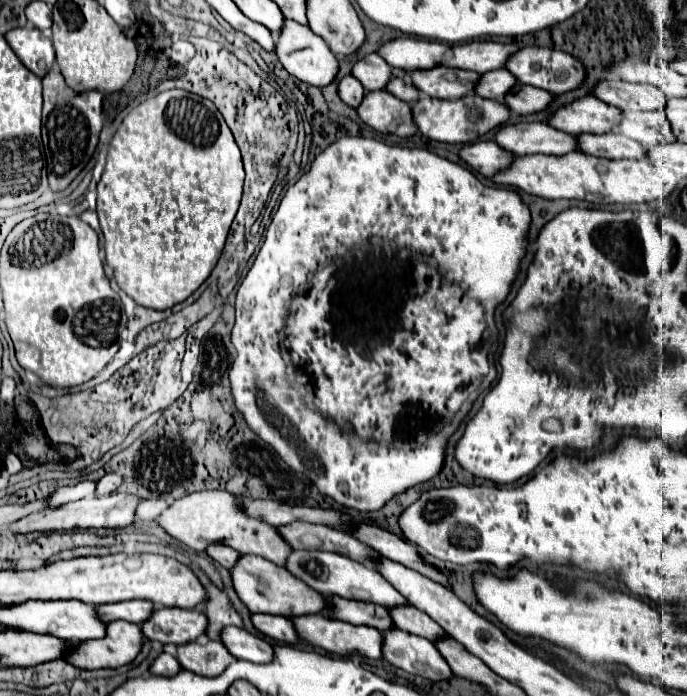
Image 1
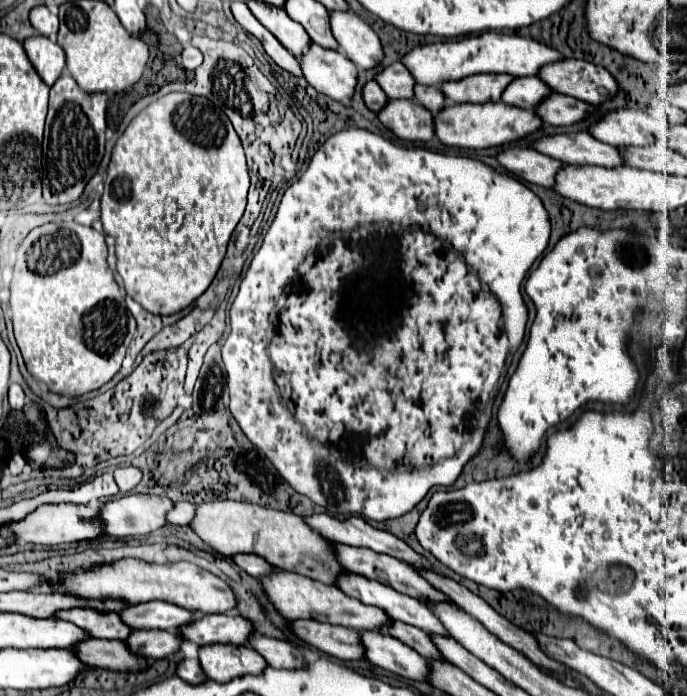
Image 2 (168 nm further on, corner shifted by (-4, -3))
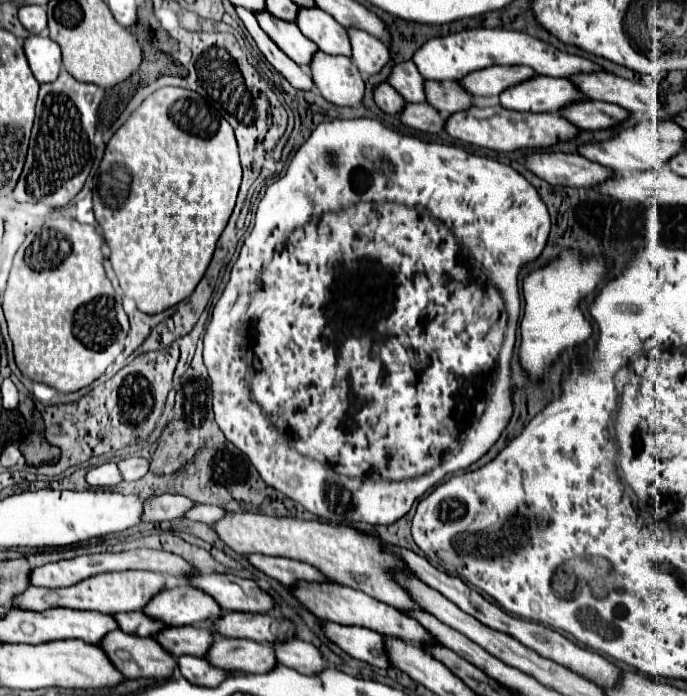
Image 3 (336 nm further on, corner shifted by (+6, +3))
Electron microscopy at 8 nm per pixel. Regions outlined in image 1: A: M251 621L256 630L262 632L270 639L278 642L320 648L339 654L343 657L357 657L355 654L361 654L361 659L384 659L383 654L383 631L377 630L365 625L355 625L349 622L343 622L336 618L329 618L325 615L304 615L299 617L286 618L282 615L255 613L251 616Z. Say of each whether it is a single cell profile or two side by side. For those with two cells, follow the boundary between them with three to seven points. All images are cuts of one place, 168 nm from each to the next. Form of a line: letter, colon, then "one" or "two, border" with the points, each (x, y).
A: two, border (291, 618), (298, 636), (305, 645)

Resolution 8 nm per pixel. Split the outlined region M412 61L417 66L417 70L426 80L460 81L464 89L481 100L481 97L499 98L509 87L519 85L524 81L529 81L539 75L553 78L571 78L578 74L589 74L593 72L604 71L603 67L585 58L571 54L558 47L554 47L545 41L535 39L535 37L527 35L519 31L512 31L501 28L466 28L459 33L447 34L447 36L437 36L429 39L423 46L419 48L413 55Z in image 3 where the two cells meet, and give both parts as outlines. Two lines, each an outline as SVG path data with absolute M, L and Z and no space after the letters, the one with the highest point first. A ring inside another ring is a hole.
M466 28L459 33L429 39L413 55L412 61L426 80L460 81L481 69L501 66L527 66L539 75L553 78L571 78L578 74L604 71L603 67L585 58L571 54L545 41L519 31L501 28Z
M501 66L481 69L480 71L469 73L460 80L464 89L481 100L481 97L499 98L509 87L519 85L524 81L529 81L536 77L538 73L527 66Z

